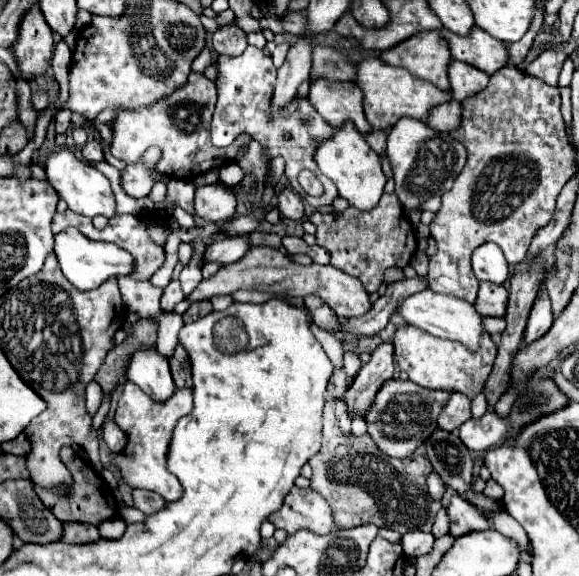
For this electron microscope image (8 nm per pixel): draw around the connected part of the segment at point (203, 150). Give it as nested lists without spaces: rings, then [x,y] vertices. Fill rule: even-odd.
[[[191,73],[189,81],[181,91],[169,95],[165,101],[159,101],[157,105],[151,105],[149,109],[135,109],[135,111],[121,111],[113,119],[113,145],[111,155],[133,163],[139,161],[143,151],[157,145],[163,151],[163,157],[159,159],[159,169],[173,177],[173,179],[195,179],[207,171],[221,169],[223,165],[235,161],[241,147],[249,145],[251,137],[237,137],[233,145],[225,149],[217,149],[209,141],[209,121],[213,115],[217,103],[217,89],[215,83],[203,77],[201,73]]]

